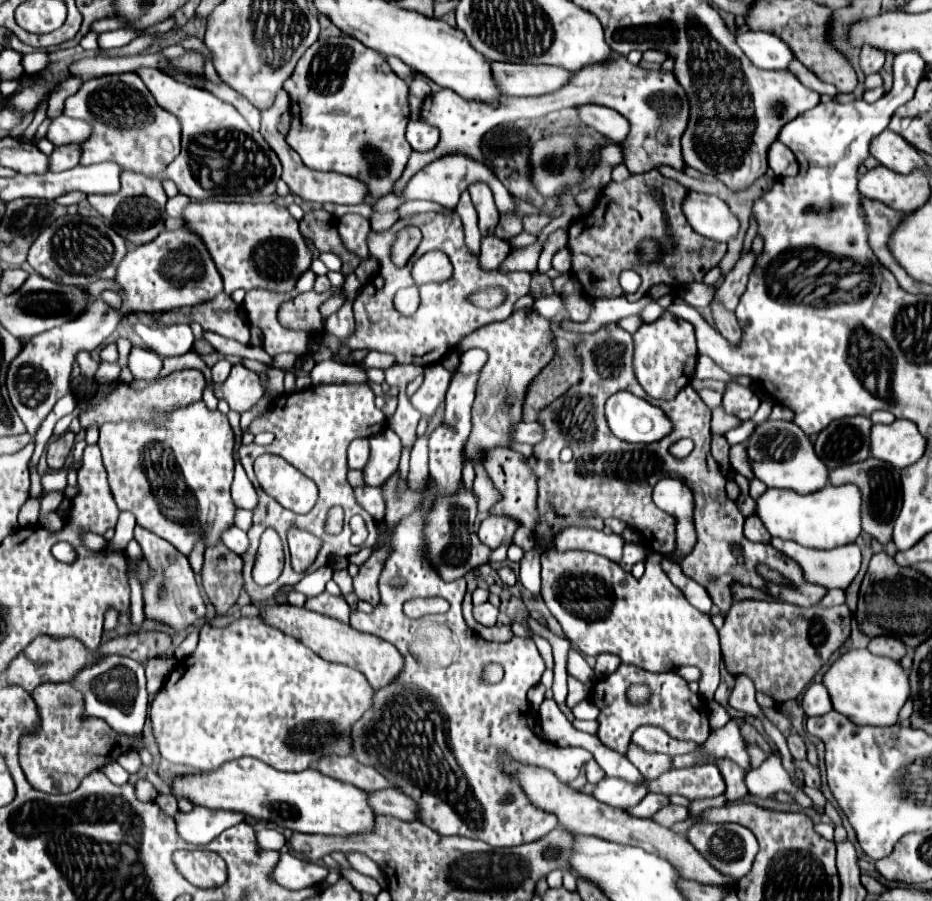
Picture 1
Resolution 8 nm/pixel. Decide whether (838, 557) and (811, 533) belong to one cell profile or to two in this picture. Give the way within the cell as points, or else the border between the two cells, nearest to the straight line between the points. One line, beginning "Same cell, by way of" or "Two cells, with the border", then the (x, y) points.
Two cells, with the border (771, 536), (795, 541), (804, 547), (812, 549), (833, 549), (834, 547), (841, 547), (856, 542)

